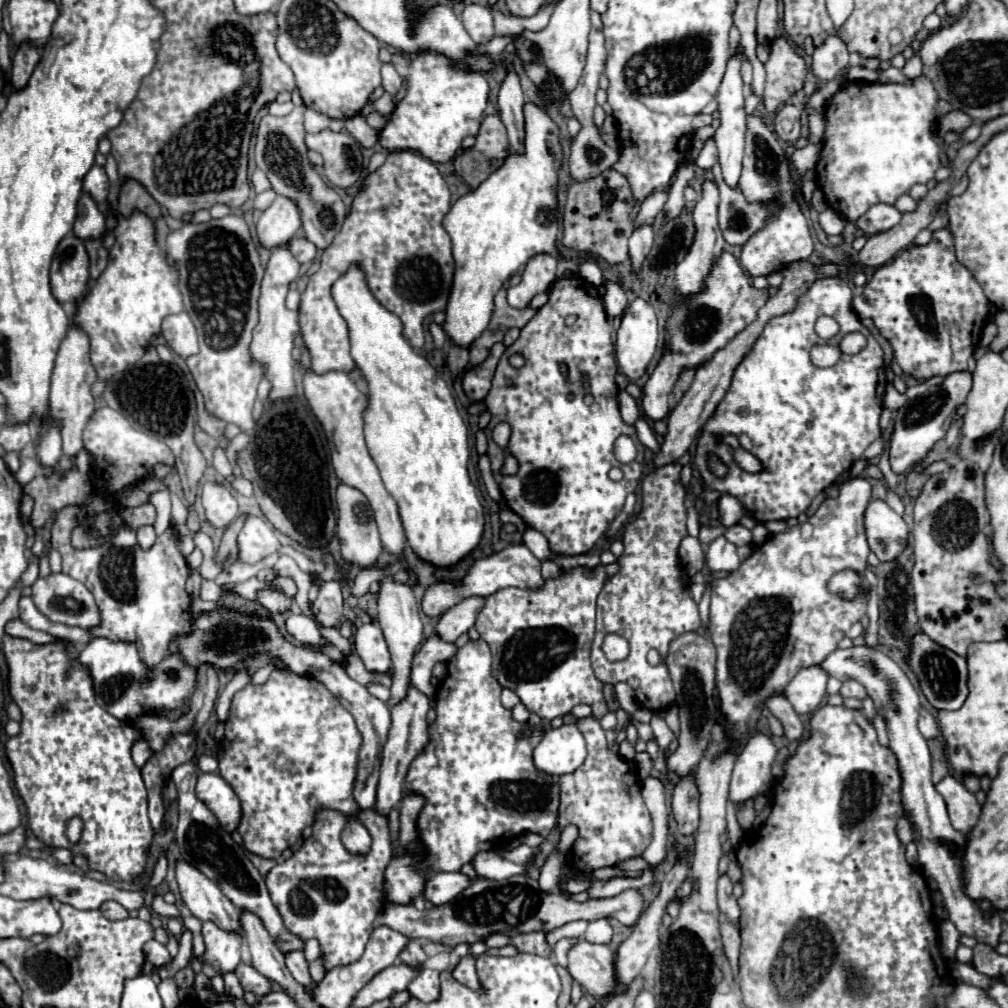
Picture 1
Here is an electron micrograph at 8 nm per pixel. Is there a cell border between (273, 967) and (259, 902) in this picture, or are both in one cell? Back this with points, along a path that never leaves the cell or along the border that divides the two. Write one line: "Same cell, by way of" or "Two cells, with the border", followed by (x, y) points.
Two cells, with the border (239, 909), (251, 909), (252, 912), (258, 914), (268, 932), (271, 933), (278, 948), (283, 953)

